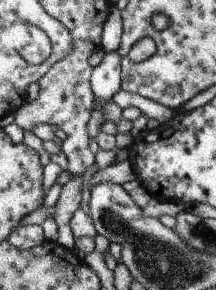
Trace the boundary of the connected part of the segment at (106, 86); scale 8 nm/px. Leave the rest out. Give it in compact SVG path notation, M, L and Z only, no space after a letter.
M117 51L103 53L101 61L92 68L89 81L94 101L107 103L119 91L120 61Z

